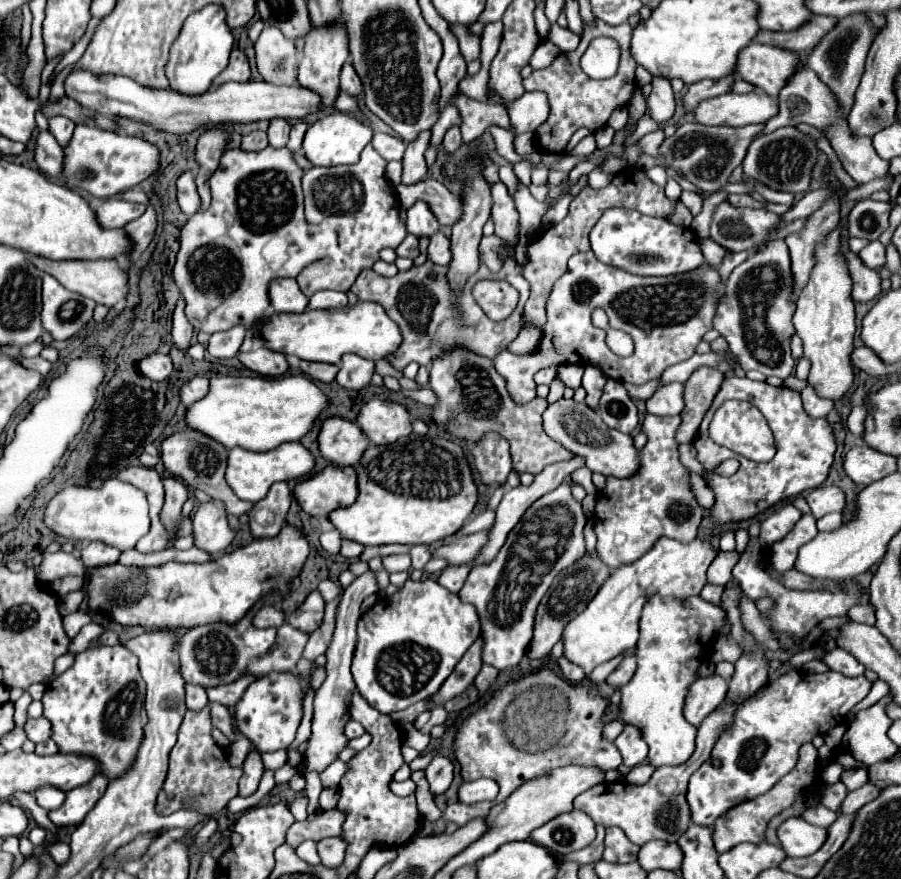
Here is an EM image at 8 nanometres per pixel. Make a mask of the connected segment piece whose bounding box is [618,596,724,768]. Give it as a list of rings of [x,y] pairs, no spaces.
[[[654,596],[644,608],[636,646],[638,668],[634,678],[622,686],[622,710],[618,716],[624,724],[634,724],[644,732],[650,748],[648,760],[654,768],[684,764],[694,752],[696,728],[684,720],[682,704],[688,684],[694,682],[700,662],[706,660],[714,630],[722,626],[722,620],[724,612],[700,596],[686,600]]]

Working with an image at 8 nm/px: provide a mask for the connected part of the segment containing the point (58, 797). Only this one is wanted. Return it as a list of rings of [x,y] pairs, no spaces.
[[[50,784],[40,786],[40,788],[34,792],[34,796],[36,796],[38,806],[42,806],[44,810],[54,810],[54,808],[58,808],[58,806],[66,800],[64,792],[62,792],[60,788],[50,786]]]

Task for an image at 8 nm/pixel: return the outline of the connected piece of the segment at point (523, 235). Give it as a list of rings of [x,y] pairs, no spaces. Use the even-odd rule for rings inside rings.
[[[520,184],[518,192],[514,196],[514,202],[516,202],[516,210],[520,214],[520,240],[516,246],[516,262],[522,266],[522,264],[526,264],[526,260],[530,260],[526,256],[526,244],[530,244],[530,236],[538,230],[540,220],[548,210],[548,204],[536,202],[524,184]]]

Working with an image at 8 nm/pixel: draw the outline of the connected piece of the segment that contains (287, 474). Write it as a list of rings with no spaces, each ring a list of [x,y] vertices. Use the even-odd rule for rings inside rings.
[[[298,442],[282,444],[282,448],[274,448],[274,452],[246,452],[242,448],[232,448],[228,452],[228,466],[226,466],[226,482],[236,492],[238,498],[256,504],[268,492],[274,482],[292,480],[306,476],[314,466],[314,456]]]

